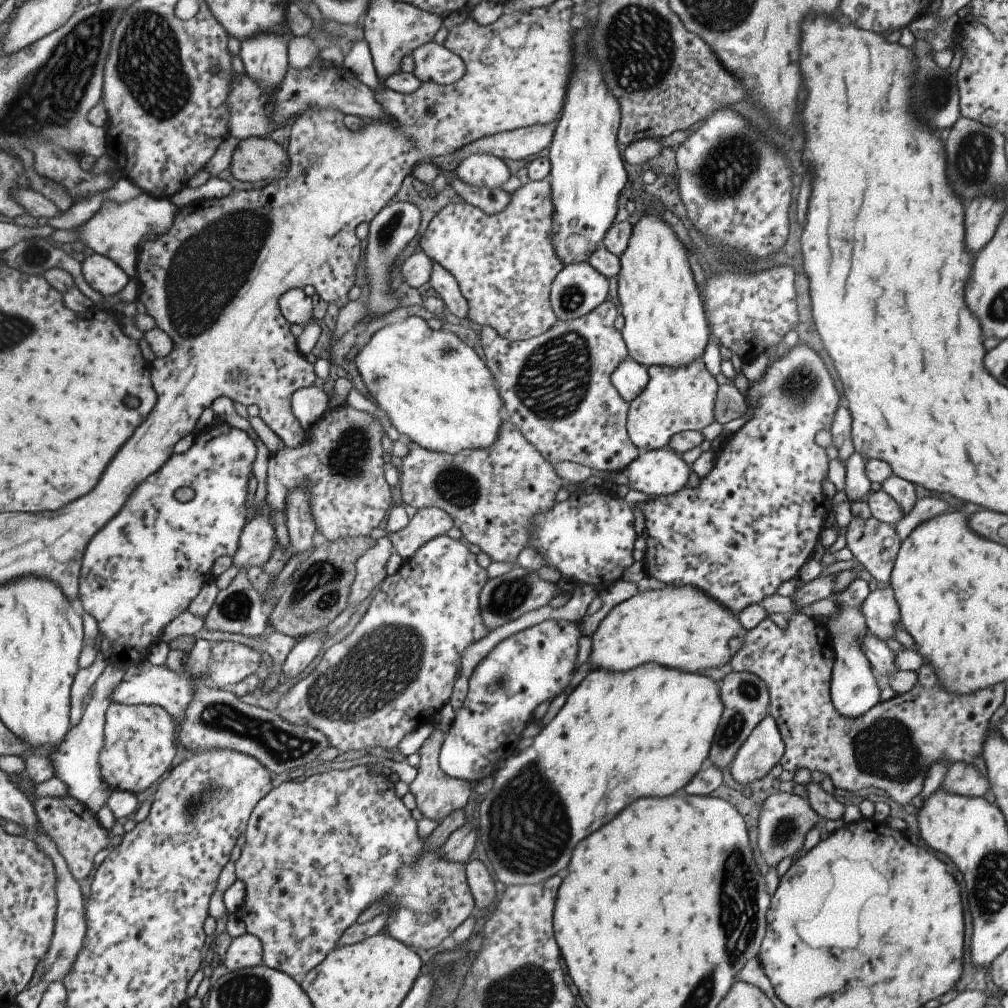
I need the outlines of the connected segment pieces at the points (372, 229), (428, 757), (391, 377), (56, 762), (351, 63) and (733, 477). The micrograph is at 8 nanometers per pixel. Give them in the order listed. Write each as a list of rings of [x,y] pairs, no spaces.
[[[389,202],[370,220],[368,226],[365,278],[366,284],[369,281],[369,290],[366,289],[362,296],[368,296],[369,314],[362,320],[371,321],[401,306],[400,297],[395,292],[391,296],[387,294],[390,285],[387,272],[391,263],[393,264],[393,259],[400,254],[409,240],[415,238],[417,229],[420,227],[420,210],[410,202]]]
[[[438,713],[427,723],[433,728],[433,732],[423,740],[423,743],[416,751],[419,756],[419,762],[416,766],[416,777],[408,784],[409,791],[415,798],[416,808],[420,810],[423,817],[431,820],[440,820],[449,814],[451,810],[463,809],[472,788],[472,784],[461,779],[449,778],[438,765],[438,754],[445,739],[445,733],[438,729]]]
[[[408,316],[374,332],[356,353],[355,366],[377,408],[386,412],[400,438],[436,453],[457,454],[463,449],[482,449],[498,439],[502,424],[502,400],[494,378],[475,352],[451,332],[433,330],[421,317]]]
[[[107,664],[102,674],[96,679],[89,694],[84,702],[84,712],[81,713],[80,720],[77,721],[75,726],[70,726],[67,732],[63,735],[61,742],[56,744],[48,754],[49,762],[52,764],[53,776],[59,778],[65,784],[66,795],[71,798],[77,799],[81,804],[84,804],[95,816],[97,810],[105,806],[107,797],[111,794],[108,789],[108,784],[104,781],[100,773],[100,766],[98,761],[99,751],[102,750],[104,743],[104,712],[107,705],[110,703],[109,697],[111,690],[121,680],[124,668],[115,665]]]
[[[363,40],[349,43],[347,54],[342,59],[342,65],[351,71],[362,83],[373,88],[373,92],[383,86],[377,84],[376,72],[374,71],[368,44]]]
[[[796,343],[791,348],[788,348],[783,356],[767,364],[761,380],[750,383],[749,390],[744,396],[747,420],[737,431],[724,438],[723,444],[713,460],[711,469],[706,476],[699,478],[697,486],[685,485],[673,494],[654,497],[634,504],[639,508],[641,516],[643,516],[643,537],[646,542],[643,562],[646,566],[646,575],[653,576],[653,578],[664,582],[665,585],[694,586],[707,593],[709,597],[714,598],[720,605],[728,608],[734,615],[737,615],[748,604],[759,604],[764,596],[773,594],[780,584],[787,582],[787,580],[797,579],[799,567],[804,561],[811,558],[813,546],[819,540],[819,532],[824,527],[825,518],[827,518],[832,508],[829,503],[830,498],[825,497],[821,491],[821,482],[825,480],[829,459],[825,455],[825,449],[817,445],[813,439],[813,436],[819,430],[830,430],[830,424],[837,408],[837,400],[839,400],[839,394],[835,390],[833,378],[829,376],[823,360],[807,344]]]

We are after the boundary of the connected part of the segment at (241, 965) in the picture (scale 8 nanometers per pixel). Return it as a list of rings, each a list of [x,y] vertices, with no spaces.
[[[246,932],[229,944],[224,954],[222,968],[229,971],[250,969],[261,964],[261,959],[262,946],[259,939]]]

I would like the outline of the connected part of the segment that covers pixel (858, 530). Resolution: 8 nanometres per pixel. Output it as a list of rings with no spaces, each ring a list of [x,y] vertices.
[[[873,517],[851,519],[846,526],[845,547],[871,575],[876,583],[887,585],[900,538],[893,525],[879,522]]]

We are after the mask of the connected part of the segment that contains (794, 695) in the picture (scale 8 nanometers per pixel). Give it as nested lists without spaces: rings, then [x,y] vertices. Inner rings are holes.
[[[795,613],[793,615],[785,616],[787,627],[785,630],[778,628],[771,620],[766,617],[762,619],[754,628],[749,630],[745,635],[744,642],[742,646],[736,651],[732,656],[732,659],[728,662],[733,671],[737,672],[748,672],[758,676],[766,686],[768,690],[768,714],[771,715],[771,718],[774,718],[774,721],[778,724],[779,734],[782,738],[784,744],[784,751],[781,755],[781,758],[778,760],[779,766],[782,770],[787,770],[787,772],[795,772],[797,769],[809,769],[819,770],[823,772],[826,776],[829,777],[829,780],[832,782],[834,790],[836,788],[842,788],[843,790],[848,790],[851,792],[857,792],[861,788],[879,788],[883,790],[886,796],[898,802],[899,804],[904,805],[909,803],[911,798],[919,793],[921,785],[923,782],[923,776],[929,764],[937,758],[945,758],[949,761],[949,765],[952,765],[956,762],[962,763],[972,763],[973,756],[975,754],[981,754],[980,750],[982,747],[982,742],[984,739],[984,734],[986,733],[986,728],[991,718],[991,714],[995,712],[995,709],[1003,703],[1004,699],[1004,686],[1002,683],[995,683],[993,686],[988,686],[983,690],[976,690],[973,693],[961,694],[961,693],[950,693],[949,691],[943,690],[943,687],[940,685],[938,676],[936,675],[935,669],[931,670],[927,661],[923,659],[920,669],[916,672],[918,679],[916,680],[916,685],[904,693],[897,693],[893,698],[887,701],[879,701],[873,708],[870,708],[866,713],[863,713],[859,718],[855,717],[848,719],[847,717],[842,717],[836,710],[835,707],[831,704],[831,699],[829,696],[829,685],[830,685],[830,672],[832,669],[832,638],[831,635],[825,630],[823,624],[811,617],[807,617],[803,614]]]

